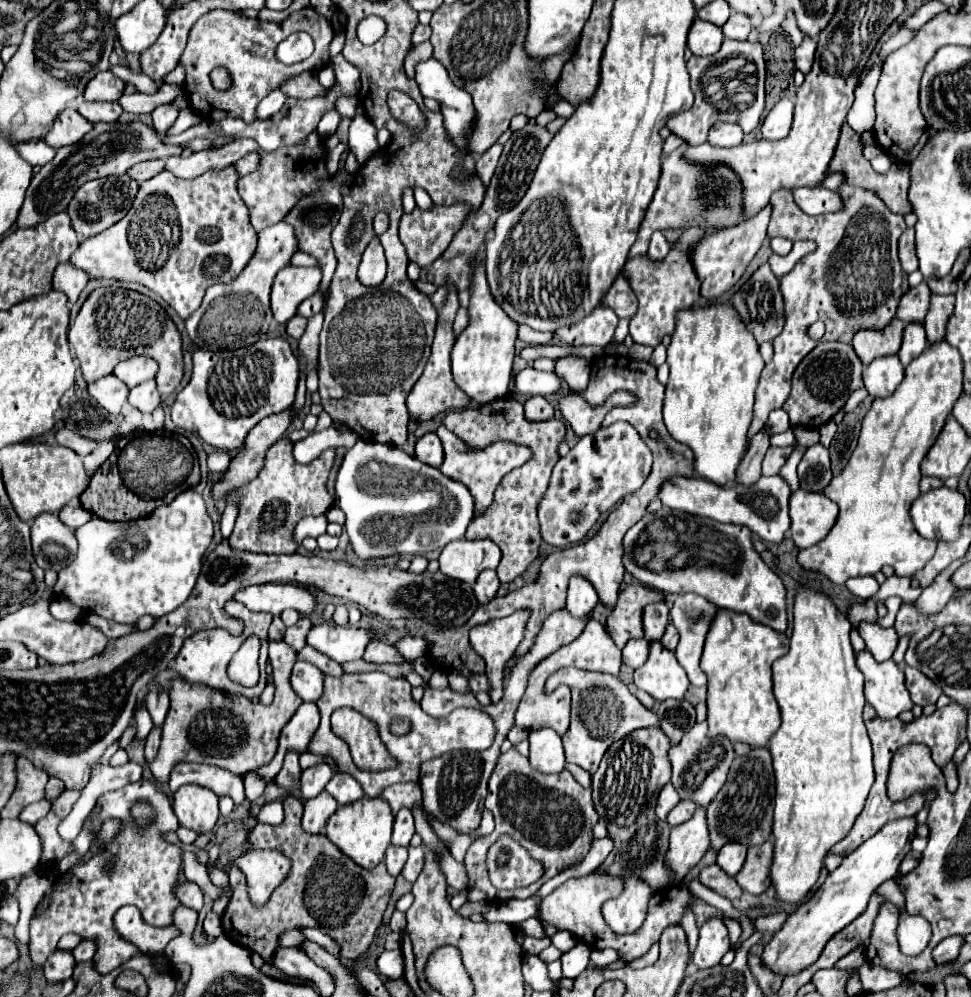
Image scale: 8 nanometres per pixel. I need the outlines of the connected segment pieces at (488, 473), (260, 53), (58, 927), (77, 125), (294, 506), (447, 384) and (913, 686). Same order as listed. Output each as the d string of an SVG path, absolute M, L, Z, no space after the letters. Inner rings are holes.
M440 426L436 430L436 434L442 440L444 454L446 454L440 470L442 470L442 474L446 474L454 480L460 480L462 484L466 484L470 488L470 492L476 500L476 516L480 516L488 508L488 504L492 504L494 490L500 484L500 480L512 468L518 468L520 464L526 464L532 458L532 450L528 446L518 446L514 442L496 442L496 444L490 444L488 448L484 448L484 450L476 450L476 448L468 448L466 444L462 444L462 440L456 438L456 434L450 432L448 428Z
M303 8L292 12L282 22L264 22L258 18L246 18L240 12L232 10L212 10L204 14L194 26L188 36L188 46L180 58L180 64L186 70L184 80L184 94L190 106L204 118L216 120L218 114L240 118L240 120L256 120L256 104L268 92L278 90L288 78L298 76L302 72L318 72L330 62L328 46L332 42L332 26L316 14L314 8ZM294 32L308 32L316 44L316 58L308 58L300 64L286 66L276 60L276 46L286 40ZM216 66L226 66L234 78L234 86L228 92L218 92L210 84L210 70Z
M140 778L138 782L132 782L124 788L118 788L114 792L100 796L100 800L96 802L88 818L92 818L92 826L84 826L84 828L92 830L94 840L100 834L100 828L106 820L110 818L120 820L122 826L112 838L112 842L106 842L100 846L102 848L100 856L92 856L90 860L72 866L70 868L72 878L52 884L52 888L44 894L44 898L48 900L48 906L42 912L34 910L30 920L30 956L34 964L42 966L46 962L46 956L54 950L56 942L64 934L74 932L74 934L80 934L82 938L98 940L98 952L94 956L94 964L100 974L106 974L118 968L120 964L124 964L126 960L130 960L132 956L140 954L140 950L134 944L124 942L112 928L112 916L120 906L134 904L142 912L142 918L152 926L172 924L172 912L176 906L180 906L180 902L172 892L172 886L178 880L178 872L182 864L182 848L164 840L166 832L178 830L178 820L170 810L168 794L160 784L152 780ZM136 800L148 800L158 810L156 824L152 824L144 832L136 832L130 822L130 806ZM102 854L116 854L112 870L104 870L106 856Z
M64 108L60 116L50 124L44 142L52 148L62 148L68 144L76 144L80 138L84 138L92 130L92 124L88 124L86 118L82 118L76 110Z
M278 440L266 454L266 464L260 474L244 488L232 492L232 498L240 498L240 512L236 526L228 538L234 550L264 552L264 554L294 554L298 542L294 542L294 526L304 516L320 516L330 510L334 498L326 490L328 474L336 460L336 448L324 450L312 464L302 466L294 460L292 440Z
M450 288L450 294L448 294L448 300L444 304L444 308L440 310L438 314L438 326L436 326L436 338L434 338L434 344L432 344L432 354L430 354L430 360L424 368L424 374L420 376L420 380L414 384L412 392L408 394L406 398L406 406L408 406L408 412L410 412L410 418L416 420L418 424L420 422L426 422L426 420L432 420L434 416L446 412L446 410L460 410L460 408L466 408L470 398L466 396L466 392L462 392L456 382L452 380L452 372L450 372L450 350L452 350L452 344L454 344L454 332L452 332L452 322L454 322L454 316L456 316L456 310L458 310L458 298L456 298L456 288Z
M906 666L904 670L906 674L906 686L910 690L912 702L918 706L926 706L926 704L936 704L936 700L940 698L940 686L932 684L932 680L928 680L918 668L910 668Z

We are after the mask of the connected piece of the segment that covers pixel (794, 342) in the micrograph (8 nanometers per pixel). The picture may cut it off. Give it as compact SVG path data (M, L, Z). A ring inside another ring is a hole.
M848 184L838 190L844 208L840 212L808 216L794 202L790 190L776 190L770 198L772 220L768 236L782 236L792 242L816 242L814 254L804 256L792 272L780 278L780 288L786 302L786 324L780 336L772 340L774 356L766 364L760 384L756 388L754 420L748 430L748 444L768 420L768 414L782 408L790 394L790 378L800 360L818 344L808 336L810 324L822 320L826 334L822 340L850 342L858 330L884 328L896 314L900 298L908 292L908 276L898 260L898 238L906 230L904 216L888 212L886 204L876 192L866 188L852 188ZM856 228L856 230L854 230Z

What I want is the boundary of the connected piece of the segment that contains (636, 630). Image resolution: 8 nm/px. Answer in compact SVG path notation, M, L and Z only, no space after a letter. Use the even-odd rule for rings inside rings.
M640 582L628 584L620 596L616 608L610 612L606 630L610 632L612 640L618 648L624 648L628 640L632 638L644 638L642 630L642 612L648 604L664 600L662 592L656 592L654 588L648 588Z

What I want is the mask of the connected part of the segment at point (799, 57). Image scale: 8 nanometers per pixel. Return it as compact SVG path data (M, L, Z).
M804 36L802 44L796 46L796 50L794 50L794 62L796 62L796 68L802 70L804 74L808 74L810 68L812 68L814 52L816 52L816 40L812 40L810 36Z

